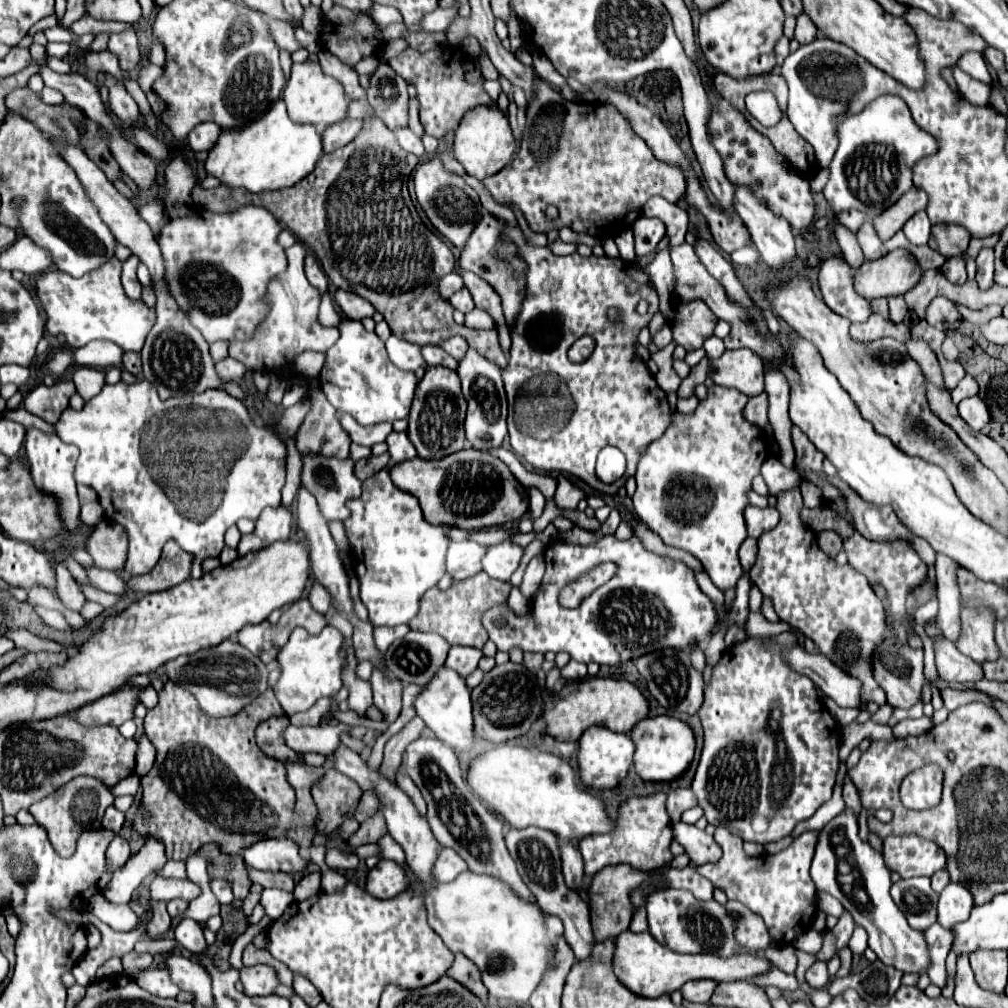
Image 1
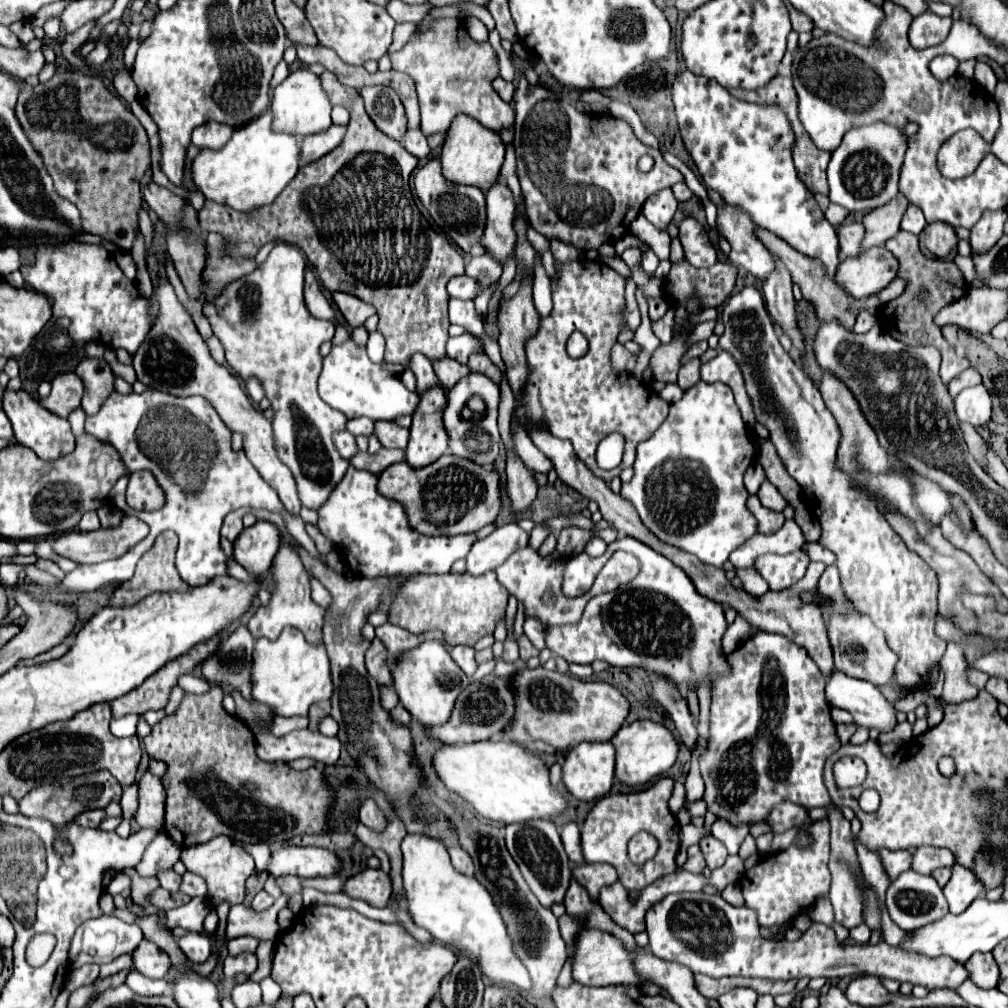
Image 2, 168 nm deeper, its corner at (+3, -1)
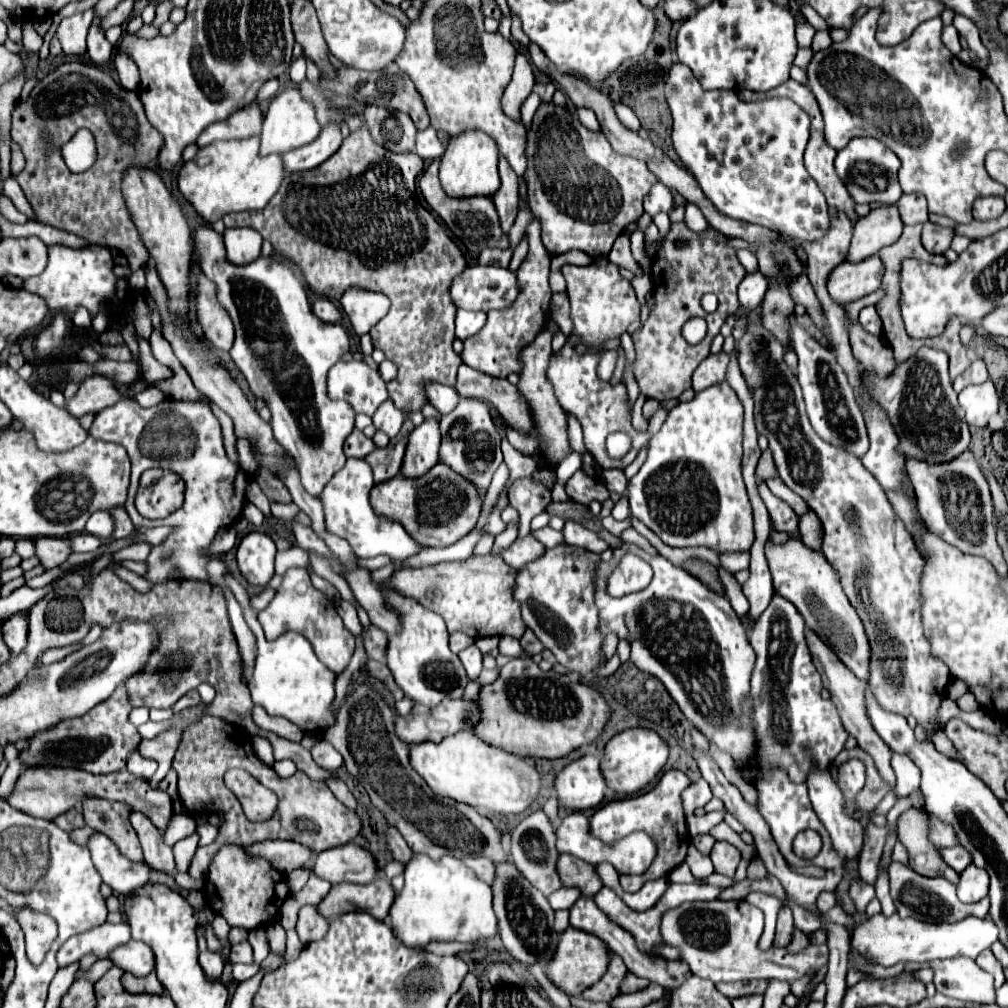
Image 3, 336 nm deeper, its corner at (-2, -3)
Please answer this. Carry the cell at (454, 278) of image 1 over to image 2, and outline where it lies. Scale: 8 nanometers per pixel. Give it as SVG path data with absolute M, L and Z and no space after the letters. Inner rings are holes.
M454 276L448 282L448 294L460 300L474 300L480 294L480 282L470 276Z

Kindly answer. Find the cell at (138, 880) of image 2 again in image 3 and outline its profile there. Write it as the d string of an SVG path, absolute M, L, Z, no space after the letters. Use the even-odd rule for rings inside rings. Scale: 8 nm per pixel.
M87 798L83 800L83 816L87 826L103 832L109 836L119 852L133 860L133 862L145 862L141 842L137 838L137 832L129 824L129 806L121 806L121 802L101 800L101 798Z

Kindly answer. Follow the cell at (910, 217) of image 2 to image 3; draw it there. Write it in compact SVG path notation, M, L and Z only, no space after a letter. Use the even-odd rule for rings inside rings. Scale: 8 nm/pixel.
M903 194L901 200L897 202L901 218L907 226L915 224L925 224L929 222L929 212L927 212L927 202L921 194Z

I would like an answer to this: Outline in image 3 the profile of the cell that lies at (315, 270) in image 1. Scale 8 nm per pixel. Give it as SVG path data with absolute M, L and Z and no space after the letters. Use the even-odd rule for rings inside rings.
M317 298L317 300L313 302L311 310L313 310L313 314L315 314L319 320L329 322L329 324L335 324L335 322L341 320L339 308L337 308L331 300L327 300L327 298Z

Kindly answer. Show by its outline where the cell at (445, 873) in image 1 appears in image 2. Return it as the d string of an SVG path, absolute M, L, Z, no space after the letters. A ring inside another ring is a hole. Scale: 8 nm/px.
M458 844L448 846L448 852L450 852L450 858L452 858L452 866L458 872L462 872L466 876L474 876L474 862L472 862L472 858L470 858L468 852L464 852Z

